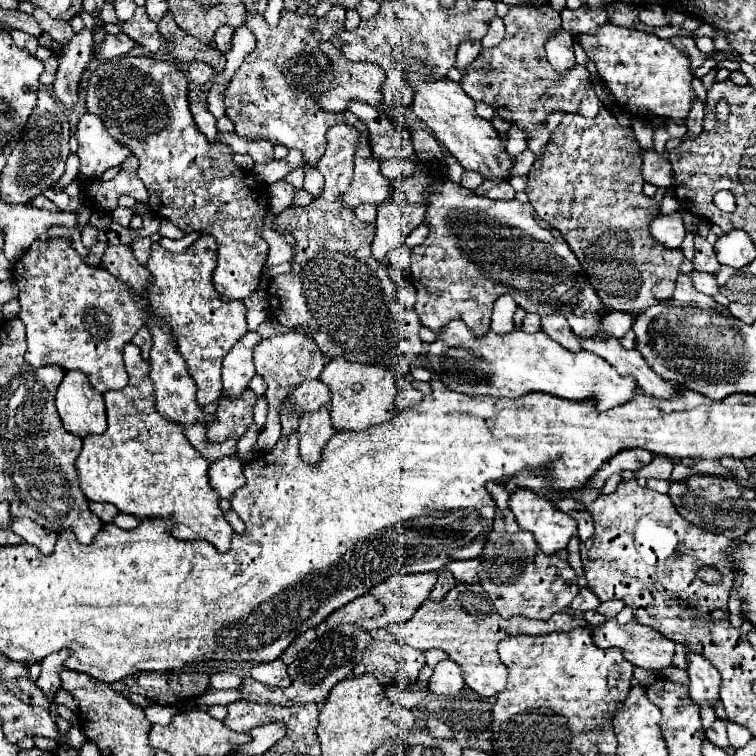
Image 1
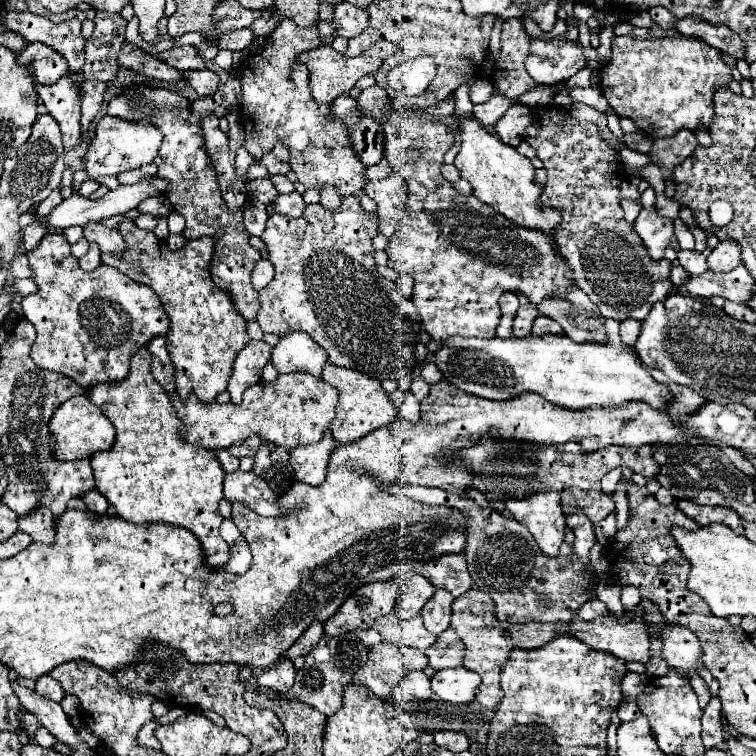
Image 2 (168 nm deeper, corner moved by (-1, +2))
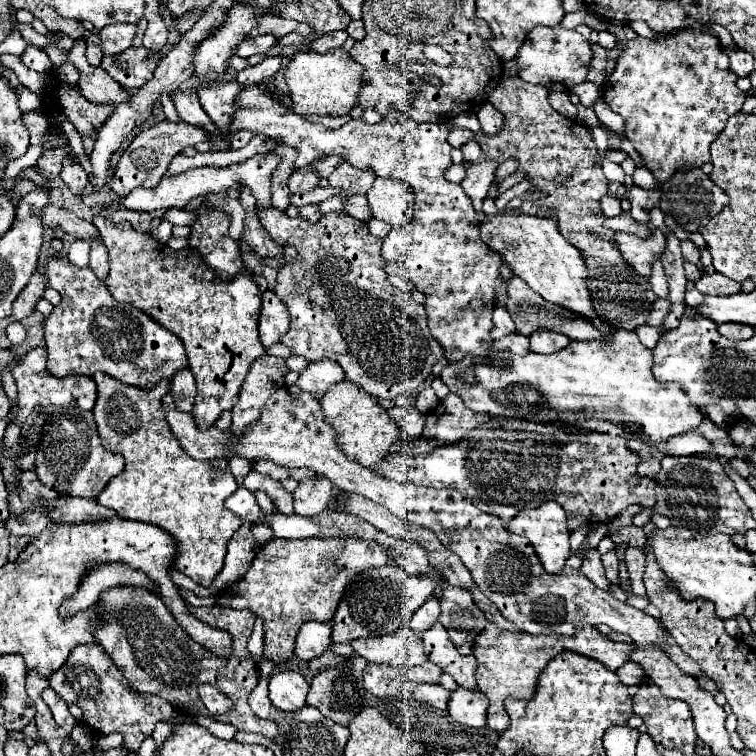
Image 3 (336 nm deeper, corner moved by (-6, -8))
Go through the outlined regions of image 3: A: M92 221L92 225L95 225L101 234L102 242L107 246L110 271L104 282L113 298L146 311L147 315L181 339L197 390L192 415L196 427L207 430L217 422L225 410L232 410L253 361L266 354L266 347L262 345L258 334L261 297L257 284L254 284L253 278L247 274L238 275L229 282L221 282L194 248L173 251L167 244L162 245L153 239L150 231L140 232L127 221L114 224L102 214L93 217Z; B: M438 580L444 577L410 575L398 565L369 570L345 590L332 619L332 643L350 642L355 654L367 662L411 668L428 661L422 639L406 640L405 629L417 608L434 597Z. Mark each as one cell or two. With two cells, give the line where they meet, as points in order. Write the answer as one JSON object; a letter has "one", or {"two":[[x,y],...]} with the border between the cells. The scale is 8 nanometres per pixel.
{"A":"one","B":{"two":[[402,628],[396,628],[392,632],[378,636],[355,638],[350,642]]}}

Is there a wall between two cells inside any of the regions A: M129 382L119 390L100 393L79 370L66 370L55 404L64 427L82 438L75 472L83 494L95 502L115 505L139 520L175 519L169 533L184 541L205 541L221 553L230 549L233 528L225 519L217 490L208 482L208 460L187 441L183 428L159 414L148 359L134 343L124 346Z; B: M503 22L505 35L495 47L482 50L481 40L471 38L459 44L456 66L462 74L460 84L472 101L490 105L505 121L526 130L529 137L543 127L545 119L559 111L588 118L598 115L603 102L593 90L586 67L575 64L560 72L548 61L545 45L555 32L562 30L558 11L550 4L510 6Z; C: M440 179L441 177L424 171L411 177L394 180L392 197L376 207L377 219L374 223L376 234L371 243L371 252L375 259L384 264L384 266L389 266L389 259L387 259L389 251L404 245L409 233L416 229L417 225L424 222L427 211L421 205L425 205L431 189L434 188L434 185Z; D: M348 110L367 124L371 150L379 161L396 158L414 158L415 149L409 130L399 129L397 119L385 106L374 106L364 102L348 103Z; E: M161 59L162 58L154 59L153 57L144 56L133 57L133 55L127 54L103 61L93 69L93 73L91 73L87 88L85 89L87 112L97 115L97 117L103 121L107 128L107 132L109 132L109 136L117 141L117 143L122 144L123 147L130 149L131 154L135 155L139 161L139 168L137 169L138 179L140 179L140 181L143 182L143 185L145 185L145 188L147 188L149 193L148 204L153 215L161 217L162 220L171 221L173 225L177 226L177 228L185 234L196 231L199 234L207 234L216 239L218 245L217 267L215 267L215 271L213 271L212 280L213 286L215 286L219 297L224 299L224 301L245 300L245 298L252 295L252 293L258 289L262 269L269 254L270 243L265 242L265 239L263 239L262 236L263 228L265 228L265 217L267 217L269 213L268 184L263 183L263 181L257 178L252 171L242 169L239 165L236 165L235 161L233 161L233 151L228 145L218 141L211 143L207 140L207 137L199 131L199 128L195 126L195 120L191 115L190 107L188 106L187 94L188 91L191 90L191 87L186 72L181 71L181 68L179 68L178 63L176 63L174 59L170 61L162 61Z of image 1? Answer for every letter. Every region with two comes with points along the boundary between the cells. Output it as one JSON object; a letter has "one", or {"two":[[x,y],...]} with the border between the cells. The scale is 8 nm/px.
{"A":{"two":[[102,394],[106,428],[101,433],[86,434],[82,438]]},"B":{"two":[[481,49],[471,62],[461,73]]},"C":"one","D":"one","E":"one"}

